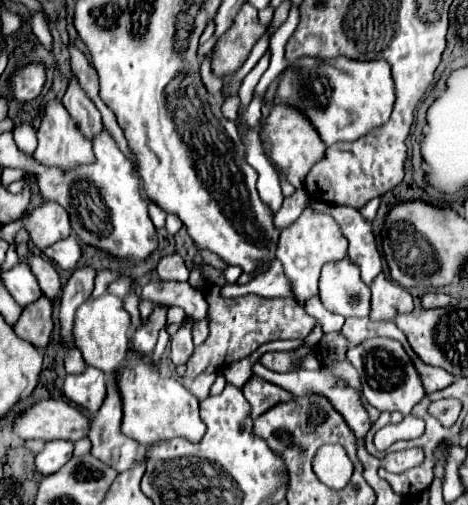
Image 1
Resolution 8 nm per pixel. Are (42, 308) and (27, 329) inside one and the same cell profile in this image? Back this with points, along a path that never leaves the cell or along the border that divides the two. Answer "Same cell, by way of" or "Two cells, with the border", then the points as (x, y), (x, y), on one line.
Same cell, by way of (33, 318)

